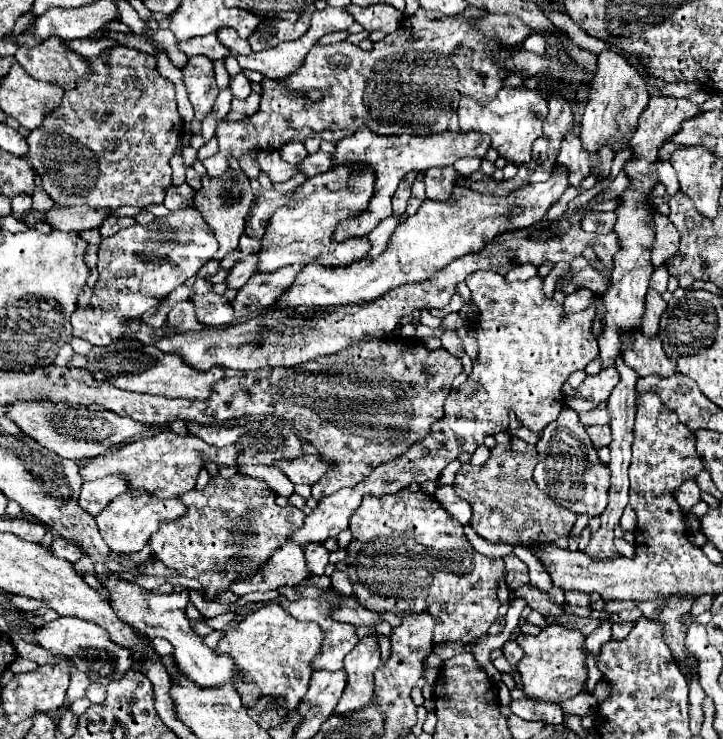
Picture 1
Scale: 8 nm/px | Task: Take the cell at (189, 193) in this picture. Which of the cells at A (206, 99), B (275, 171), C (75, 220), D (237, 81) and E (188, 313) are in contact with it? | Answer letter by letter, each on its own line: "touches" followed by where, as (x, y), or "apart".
A: apart
B: apart
C: apart
D: apart
E: apart

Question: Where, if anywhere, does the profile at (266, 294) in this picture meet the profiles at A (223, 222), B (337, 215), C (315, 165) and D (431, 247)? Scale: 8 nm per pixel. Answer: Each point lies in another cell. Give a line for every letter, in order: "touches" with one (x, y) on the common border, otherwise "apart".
A: apart
B: touches (281, 267)
C: apart
D: touches (288, 287)

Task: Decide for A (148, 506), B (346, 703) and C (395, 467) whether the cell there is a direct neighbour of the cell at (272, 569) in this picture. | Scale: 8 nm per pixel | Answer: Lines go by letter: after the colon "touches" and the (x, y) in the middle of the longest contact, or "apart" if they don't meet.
A: apart
B: apart
C: touches (296, 542)

